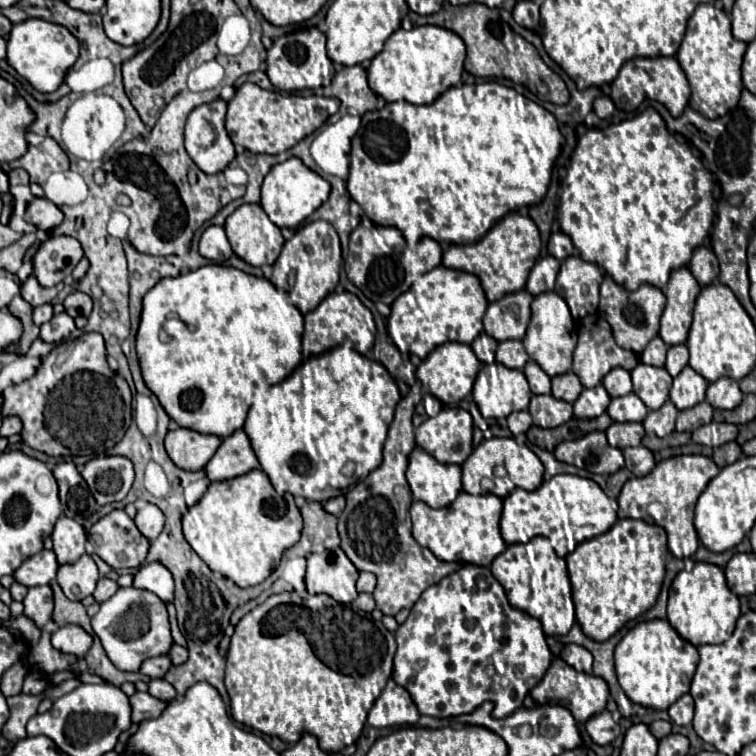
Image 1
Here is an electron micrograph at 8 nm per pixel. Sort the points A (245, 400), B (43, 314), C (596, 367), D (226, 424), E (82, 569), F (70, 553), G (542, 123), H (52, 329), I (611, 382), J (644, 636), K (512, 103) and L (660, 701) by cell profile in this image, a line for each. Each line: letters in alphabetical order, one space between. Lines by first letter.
A D
B
C
E
F
G K
H
I
J L

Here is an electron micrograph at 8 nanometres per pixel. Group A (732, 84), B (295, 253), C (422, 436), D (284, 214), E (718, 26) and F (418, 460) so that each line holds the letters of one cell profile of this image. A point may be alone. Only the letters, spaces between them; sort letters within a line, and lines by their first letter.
A E
B
C
D
F

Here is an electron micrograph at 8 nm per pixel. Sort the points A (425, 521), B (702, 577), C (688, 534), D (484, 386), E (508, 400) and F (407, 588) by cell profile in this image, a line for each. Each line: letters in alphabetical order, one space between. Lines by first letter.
A
B
C
D E
F

